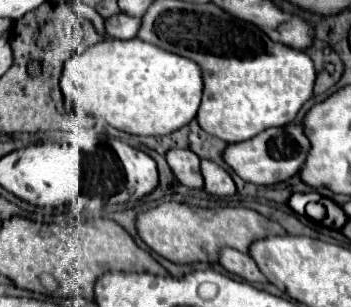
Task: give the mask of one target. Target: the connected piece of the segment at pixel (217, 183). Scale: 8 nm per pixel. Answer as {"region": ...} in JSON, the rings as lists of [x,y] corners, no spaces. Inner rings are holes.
{"region":[[[201,160],[201,172],[205,178],[205,192],[213,194],[213,196],[231,196],[235,194],[235,182],[231,180],[231,176],[227,174],[225,168],[209,162],[209,160]]]}

